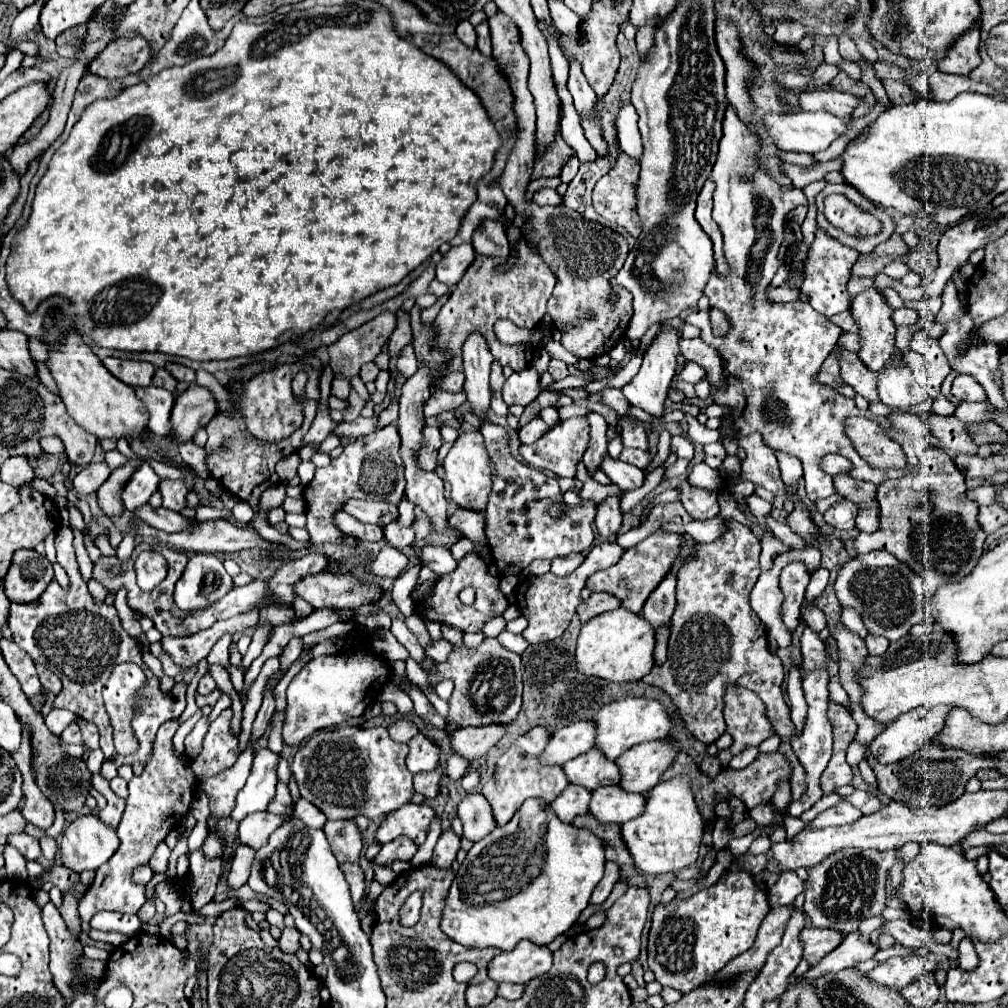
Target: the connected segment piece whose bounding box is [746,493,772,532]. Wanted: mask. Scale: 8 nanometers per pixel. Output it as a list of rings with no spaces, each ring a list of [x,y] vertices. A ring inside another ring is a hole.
[[[751,494],[750,496],[746,497],[747,504],[757,518],[760,525],[767,531],[772,532],[772,530],[767,526],[765,522],[765,517],[768,515],[772,509],[770,503],[759,497],[758,495]]]

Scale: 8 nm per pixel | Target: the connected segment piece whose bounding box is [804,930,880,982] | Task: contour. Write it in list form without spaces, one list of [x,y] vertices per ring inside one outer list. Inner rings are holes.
[[[852,932],[844,938],[844,942],[832,950],[830,954],[826,954],[818,966],[814,966],[812,970],[808,970],[804,974],[806,980],[814,982],[818,976],[826,974],[826,972],[838,972],[842,968],[848,968],[848,966],[856,966],[858,962],[864,962],[864,960],[870,960],[874,958],[874,954],[878,952],[880,948],[874,944],[874,942],[866,942],[862,932]]]

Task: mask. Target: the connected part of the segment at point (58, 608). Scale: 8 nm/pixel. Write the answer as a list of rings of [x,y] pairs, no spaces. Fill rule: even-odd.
[[[62,526],[56,536],[56,554],[58,564],[66,568],[70,576],[70,590],[62,590],[56,580],[48,584],[44,594],[30,604],[10,604],[8,612],[8,626],[12,630],[14,642],[30,654],[34,662],[40,662],[44,666],[50,666],[52,672],[58,674],[62,680],[62,692],[54,698],[52,708],[66,708],[76,718],[88,720],[98,726],[100,730],[100,748],[104,752],[104,764],[100,774],[108,780],[116,778],[118,768],[122,764],[130,764],[128,758],[120,756],[112,742],[112,724],[108,718],[108,712],[102,702],[102,684],[110,676],[112,668],[122,662],[134,662],[142,666],[144,672],[148,672],[148,692],[158,692],[158,706],[156,716],[174,720],[182,714],[186,708],[186,682],[178,682],[170,694],[160,692],[158,678],[148,670],[148,666],[142,662],[142,652],[132,636],[126,634],[126,630],[120,624],[118,612],[114,606],[96,604],[86,588],[86,584],[80,578],[78,568],[72,568],[72,558],[76,558],[74,546],[72,546],[72,530],[68,526]]]

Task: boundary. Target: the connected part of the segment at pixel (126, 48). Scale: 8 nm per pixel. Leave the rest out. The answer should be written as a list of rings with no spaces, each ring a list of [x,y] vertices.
[[[118,38],[110,42],[96,60],[90,62],[88,72],[102,78],[122,78],[142,70],[150,58],[152,48],[148,42],[144,42],[144,38]]]

